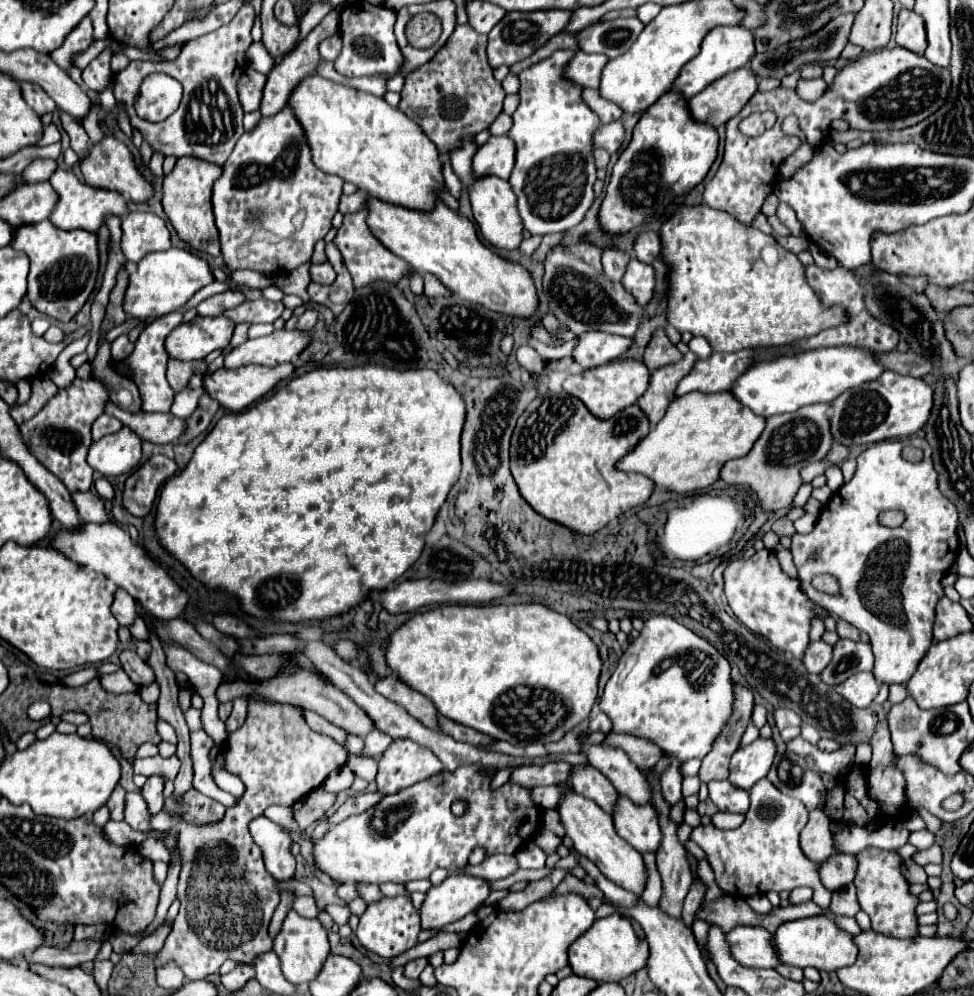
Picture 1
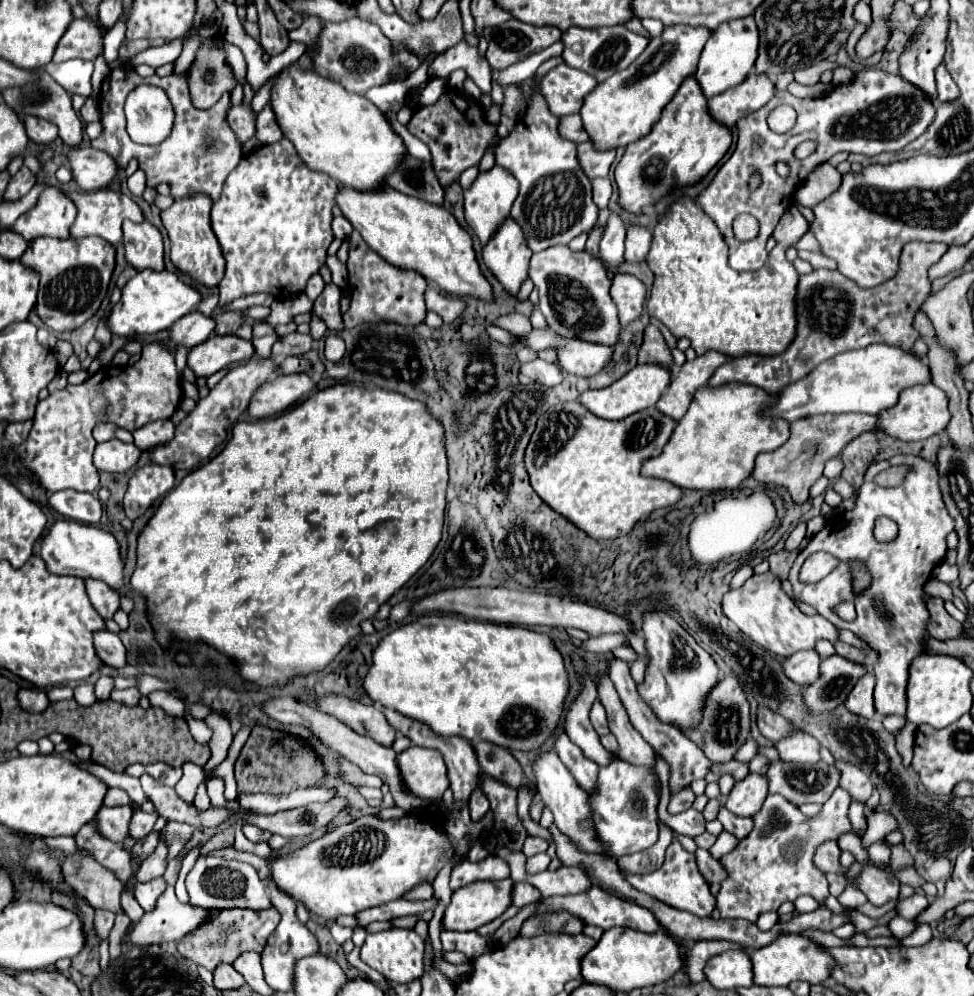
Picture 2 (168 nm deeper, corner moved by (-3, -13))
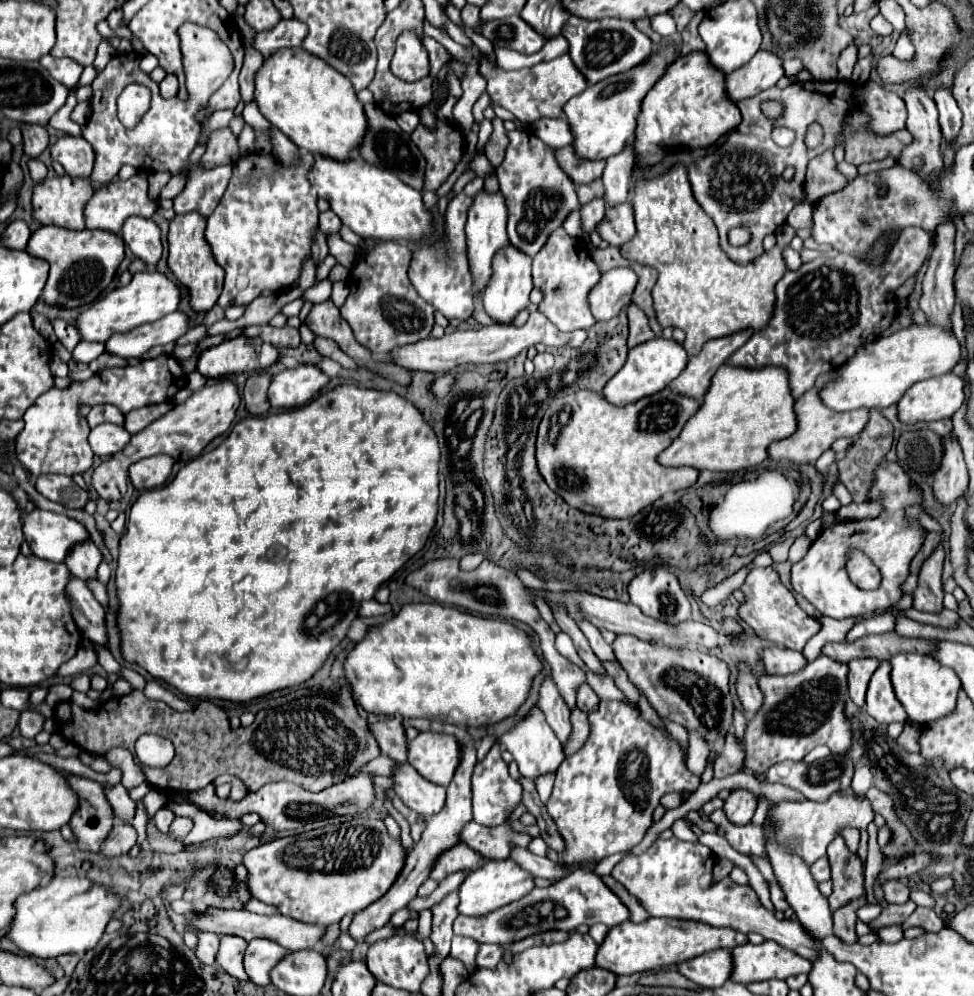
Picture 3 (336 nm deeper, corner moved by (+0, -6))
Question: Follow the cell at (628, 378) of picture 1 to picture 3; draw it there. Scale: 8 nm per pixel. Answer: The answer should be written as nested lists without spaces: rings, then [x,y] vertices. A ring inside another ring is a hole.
[[[663,337],[645,341],[645,343],[629,349],[629,357],[627,357],[623,369],[605,385],[603,395],[613,405],[635,403],[641,397],[647,397],[647,395],[653,395],[653,393],[665,389],[685,369],[687,361],[689,361],[689,355],[683,349],[683,345],[677,341],[663,339]]]

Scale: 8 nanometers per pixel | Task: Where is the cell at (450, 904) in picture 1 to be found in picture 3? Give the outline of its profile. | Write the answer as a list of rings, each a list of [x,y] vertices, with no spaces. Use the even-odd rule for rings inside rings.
[[[513,859],[485,861],[485,865],[471,871],[469,877],[463,881],[463,885],[459,887],[459,897],[461,897],[459,913],[481,917],[489,911],[495,911],[499,907],[509,905],[511,901],[517,901],[517,899],[525,897],[533,887],[535,887],[533,875],[527,873],[525,869],[519,869],[519,865]]]

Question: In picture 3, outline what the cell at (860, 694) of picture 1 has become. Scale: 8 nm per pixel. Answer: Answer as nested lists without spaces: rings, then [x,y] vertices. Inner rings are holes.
[[[865,657],[865,659],[853,659],[847,665],[849,665],[849,675],[847,675],[847,679],[849,679],[849,697],[853,699],[855,705],[863,707],[869,679],[875,673],[875,669],[881,665],[881,661],[873,659],[873,657]]]

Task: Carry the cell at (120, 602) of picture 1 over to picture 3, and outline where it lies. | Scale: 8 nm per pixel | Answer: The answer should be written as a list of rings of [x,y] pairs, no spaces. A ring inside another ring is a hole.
[[[89,539],[89,541],[81,541],[79,549],[73,549],[73,553],[69,553],[69,557],[65,557],[63,563],[69,567],[71,575],[77,575],[83,581],[87,581],[97,575],[99,561],[101,561],[101,553],[95,547],[93,539]]]

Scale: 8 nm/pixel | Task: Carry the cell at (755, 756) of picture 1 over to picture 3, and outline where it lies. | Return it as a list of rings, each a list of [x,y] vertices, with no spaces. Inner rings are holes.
[[[735,789],[725,799],[725,805],[723,805],[723,811],[733,825],[747,825],[753,817],[755,809],[757,809],[755,795],[747,789]]]

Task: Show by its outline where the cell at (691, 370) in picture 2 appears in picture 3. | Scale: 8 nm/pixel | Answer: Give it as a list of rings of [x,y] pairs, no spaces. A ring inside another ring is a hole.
[[[743,329],[741,333],[733,333],[729,337],[719,337],[719,339],[711,339],[703,345],[701,353],[691,357],[685,371],[671,381],[671,387],[685,395],[685,397],[693,397],[697,401],[703,399],[703,395],[707,393],[713,373],[753,335],[753,329]]]

